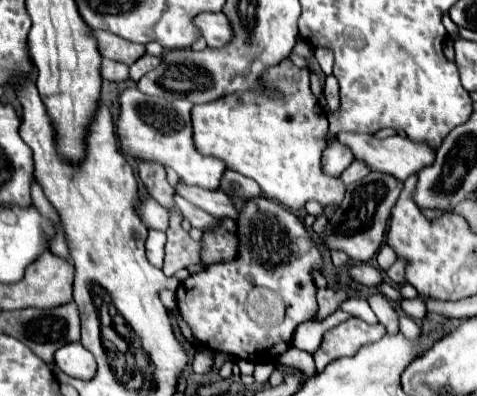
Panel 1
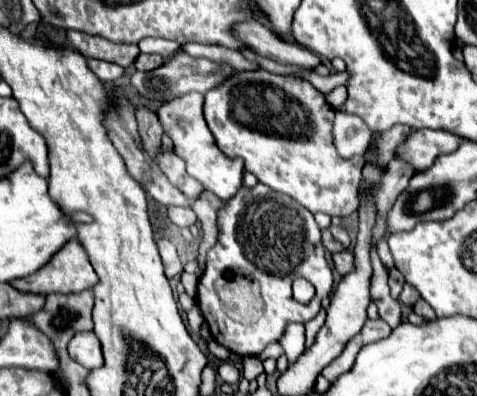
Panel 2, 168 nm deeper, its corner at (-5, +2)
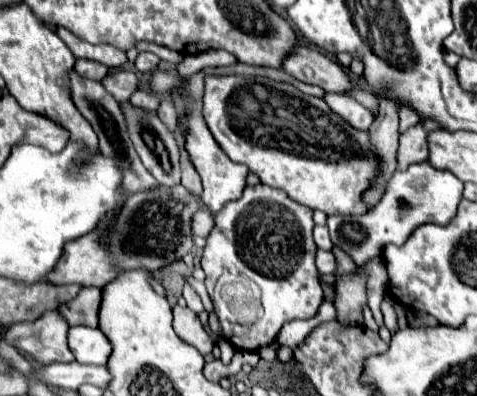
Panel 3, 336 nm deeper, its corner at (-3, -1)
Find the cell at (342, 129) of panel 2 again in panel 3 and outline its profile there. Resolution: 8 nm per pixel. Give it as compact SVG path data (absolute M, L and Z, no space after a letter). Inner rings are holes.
M327 94L325 102L329 104L329 108L339 114L343 120L347 120L347 124L351 124L355 130L367 132L371 122L373 122L373 114L361 106L359 102L355 102L353 98L345 96L345 94Z

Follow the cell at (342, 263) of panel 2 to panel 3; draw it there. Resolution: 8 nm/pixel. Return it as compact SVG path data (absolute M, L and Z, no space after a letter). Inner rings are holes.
M317 250L317 270L321 274L335 274L337 270L337 262L333 252L325 252L325 250Z

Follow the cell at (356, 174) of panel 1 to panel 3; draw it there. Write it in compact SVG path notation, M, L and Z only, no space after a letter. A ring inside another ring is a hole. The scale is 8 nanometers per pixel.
M399 108L399 134L403 134L407 128L415 126L419 122L419 116L411 108Z

